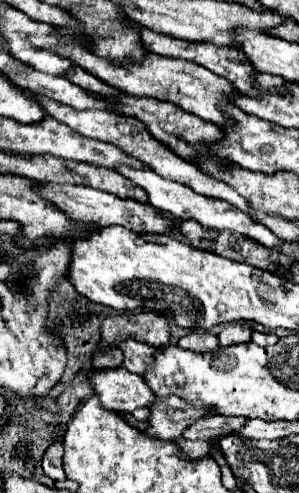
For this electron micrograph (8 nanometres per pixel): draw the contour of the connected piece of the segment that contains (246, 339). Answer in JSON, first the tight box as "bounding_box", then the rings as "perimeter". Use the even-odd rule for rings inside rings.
{"bounding_box":[218,323,252,347],"perimeter":[[[234,323],[234,325],[228,325],[226,329],[220,331],[218,341],[220,341],[222,347],[250,343],[252,341],[252,327],[250,327],[250,323]]]}

